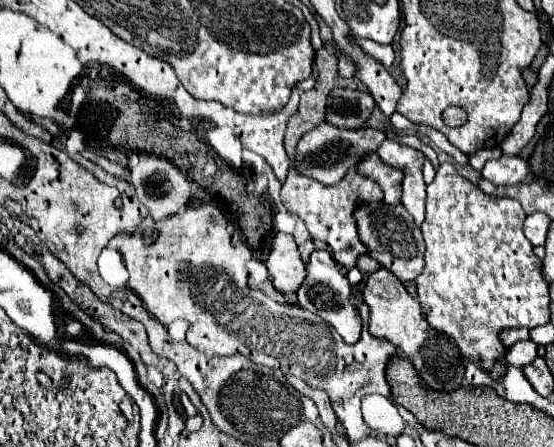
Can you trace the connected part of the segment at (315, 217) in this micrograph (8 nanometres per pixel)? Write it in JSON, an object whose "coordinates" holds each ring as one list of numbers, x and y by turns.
{"coordinates":[[350,169,338,185,328,187,328,185,322,185,322,183,310,179,310,177,302,177,296,171,290,171,286,183,282,185,280,197,282,197,282,205,306,223,310,237,328,243,332,247,334,259,340,265,346,265,346,269,352,269,356,257,366,253,366,247,358,239,356,221,352,217,352,211,354,211,356,201,362,201,362,199,364,201,378,201,378,199,382,199,382,191,372,179,366,179,366,177,358,175,356,169]]}

